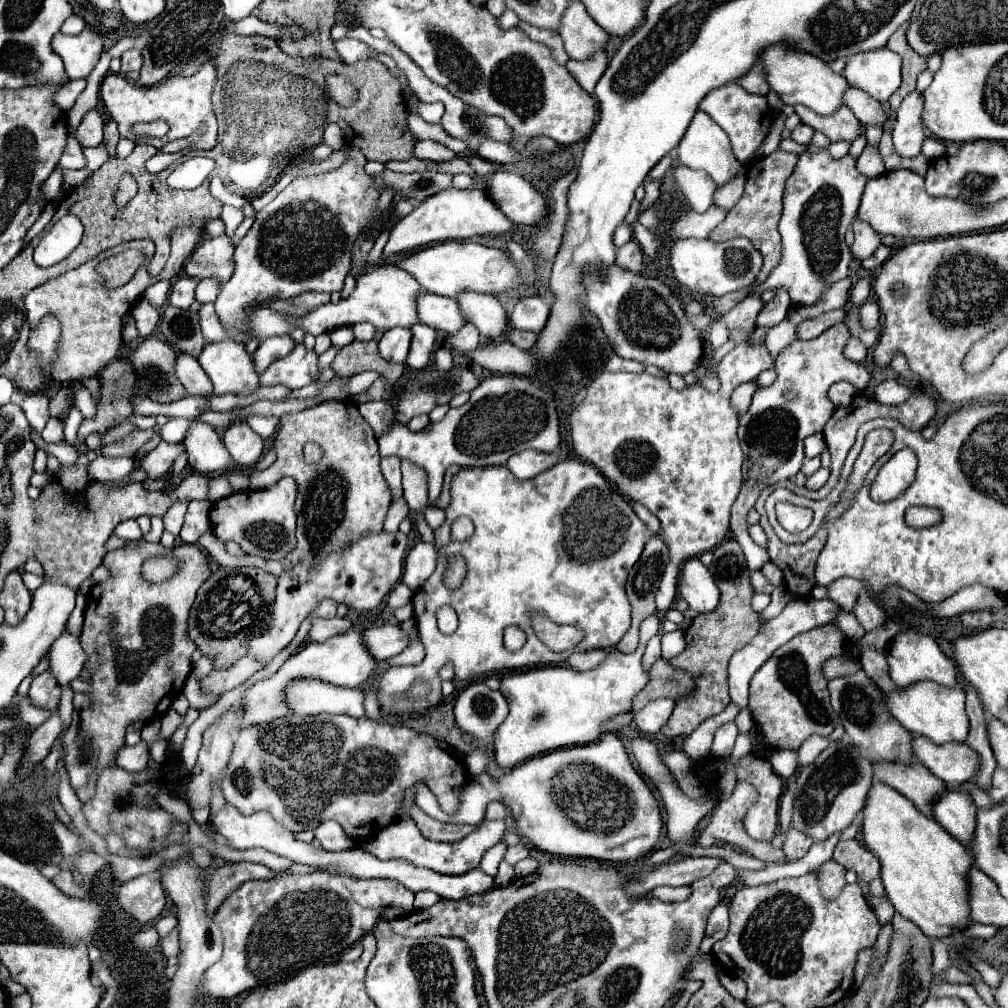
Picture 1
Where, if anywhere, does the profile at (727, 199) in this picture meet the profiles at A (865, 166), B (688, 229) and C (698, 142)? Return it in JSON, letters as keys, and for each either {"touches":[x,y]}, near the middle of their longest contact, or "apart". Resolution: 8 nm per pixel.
{"A":"apart","B":{"touches":[719,207]},"C":{"touches":[732,180]}}

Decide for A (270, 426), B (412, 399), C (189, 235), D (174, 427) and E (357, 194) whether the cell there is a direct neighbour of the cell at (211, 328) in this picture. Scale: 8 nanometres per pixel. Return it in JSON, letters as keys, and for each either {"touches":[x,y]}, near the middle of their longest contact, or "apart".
{"A":"apart","B":"apart","C":"apart","D":"apart","E":{"touches":[223,325]}}

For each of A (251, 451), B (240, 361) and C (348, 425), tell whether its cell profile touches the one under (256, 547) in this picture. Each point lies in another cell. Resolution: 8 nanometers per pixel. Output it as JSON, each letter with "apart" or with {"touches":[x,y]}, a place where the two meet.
{"A":"apart","B":"apart","C":{"touches":[295,518]}}

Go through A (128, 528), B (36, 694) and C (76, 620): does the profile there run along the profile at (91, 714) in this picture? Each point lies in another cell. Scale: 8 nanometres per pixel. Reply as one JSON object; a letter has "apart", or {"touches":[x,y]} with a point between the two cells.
{"A":{"touches":[134,540]},"B":"apart","C":{"touches":[83,615]}}

